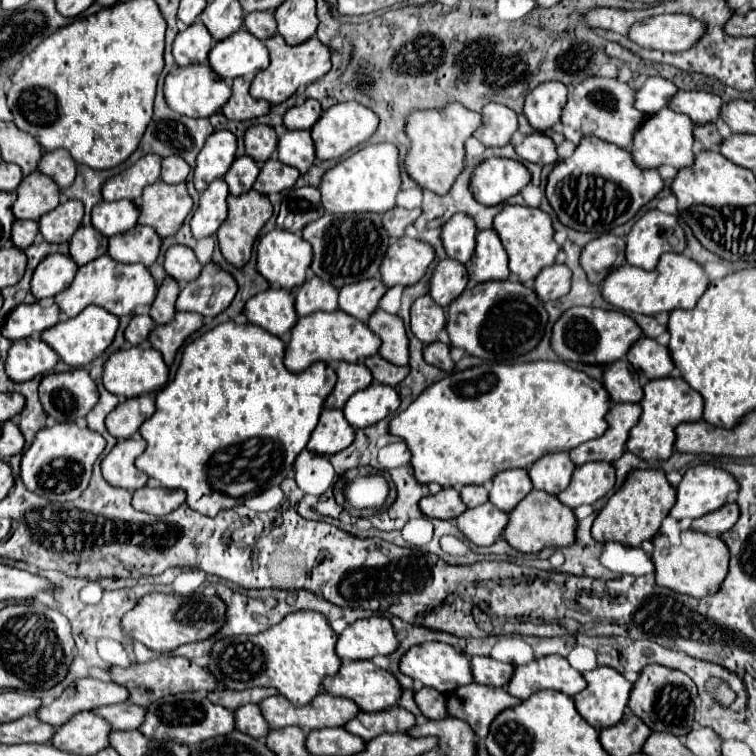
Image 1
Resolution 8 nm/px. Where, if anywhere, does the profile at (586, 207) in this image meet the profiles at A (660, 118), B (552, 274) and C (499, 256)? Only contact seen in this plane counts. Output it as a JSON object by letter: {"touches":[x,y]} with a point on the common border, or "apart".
{"A":{"touches":[640,166]},"B":"apart","C":"apart"}

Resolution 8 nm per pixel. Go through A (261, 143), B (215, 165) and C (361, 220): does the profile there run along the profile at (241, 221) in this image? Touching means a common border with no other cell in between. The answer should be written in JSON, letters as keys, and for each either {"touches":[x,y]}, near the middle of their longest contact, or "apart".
{"A":"apart","B":"apart","C":"apart"}

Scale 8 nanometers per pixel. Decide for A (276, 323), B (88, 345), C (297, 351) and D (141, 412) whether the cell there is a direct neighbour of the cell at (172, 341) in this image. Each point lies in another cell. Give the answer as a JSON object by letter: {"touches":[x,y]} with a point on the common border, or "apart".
{"A":"apart","B":"apart","C":"apart","D":"apart"}

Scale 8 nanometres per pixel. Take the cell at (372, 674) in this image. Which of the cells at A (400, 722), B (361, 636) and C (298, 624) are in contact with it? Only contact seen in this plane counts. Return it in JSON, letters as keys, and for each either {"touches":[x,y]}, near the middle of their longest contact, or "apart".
{"A":{"touches":[378,711]},"B":{"touches":[355,659]},"C":{"touches":[329,675]}}

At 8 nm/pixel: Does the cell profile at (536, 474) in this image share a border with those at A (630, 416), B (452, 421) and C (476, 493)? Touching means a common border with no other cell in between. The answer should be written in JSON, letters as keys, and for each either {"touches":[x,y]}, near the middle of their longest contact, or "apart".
{"A":{"touches":[571,459]},"B":{"touches":[547,454]},"C":"apart"}

